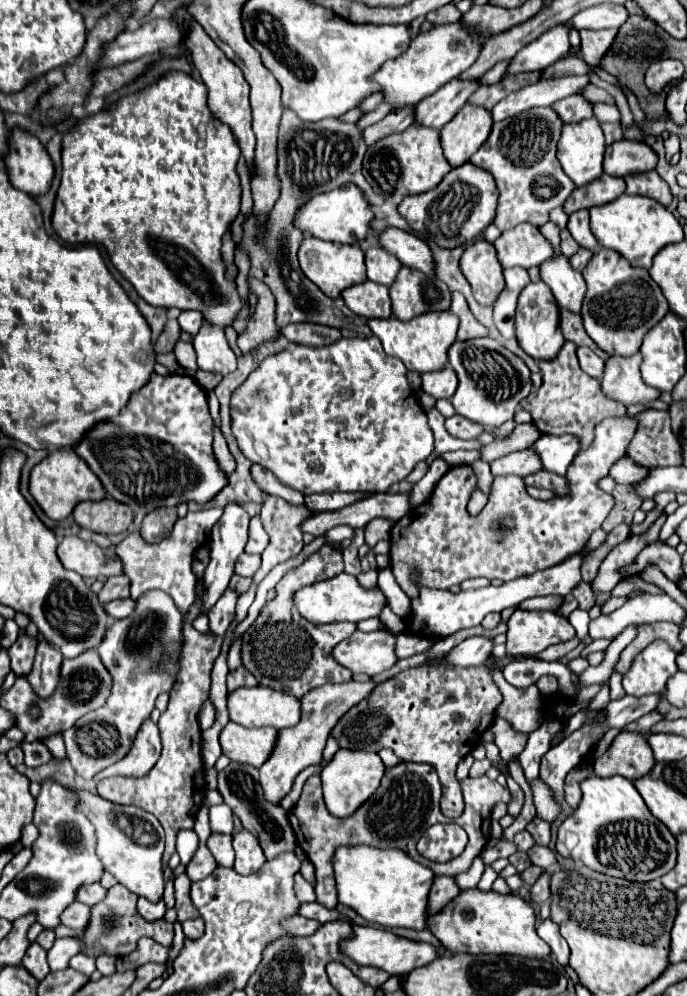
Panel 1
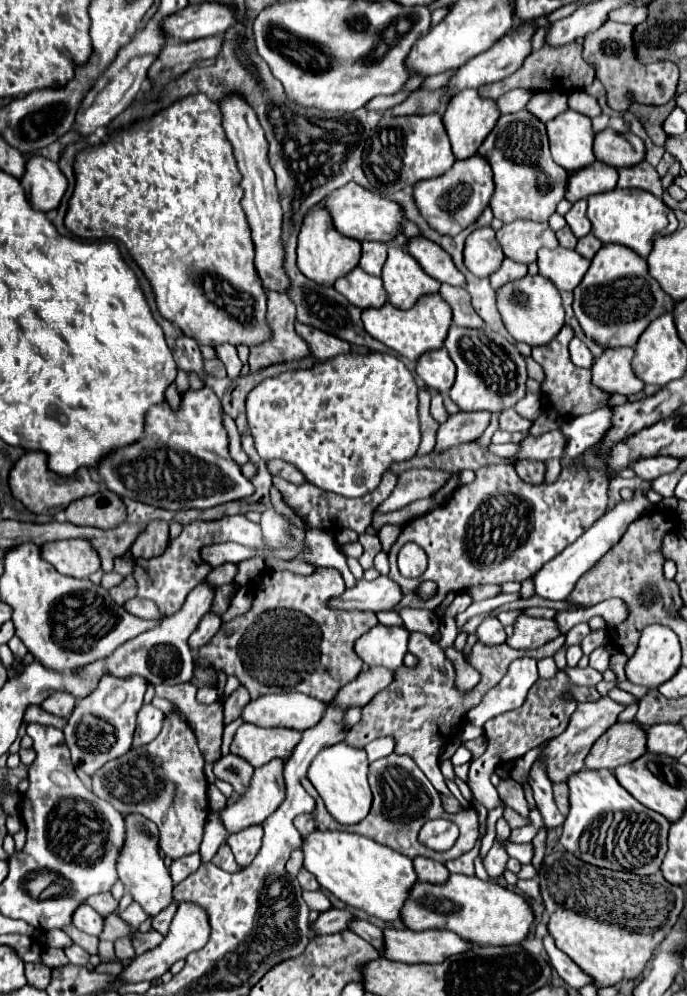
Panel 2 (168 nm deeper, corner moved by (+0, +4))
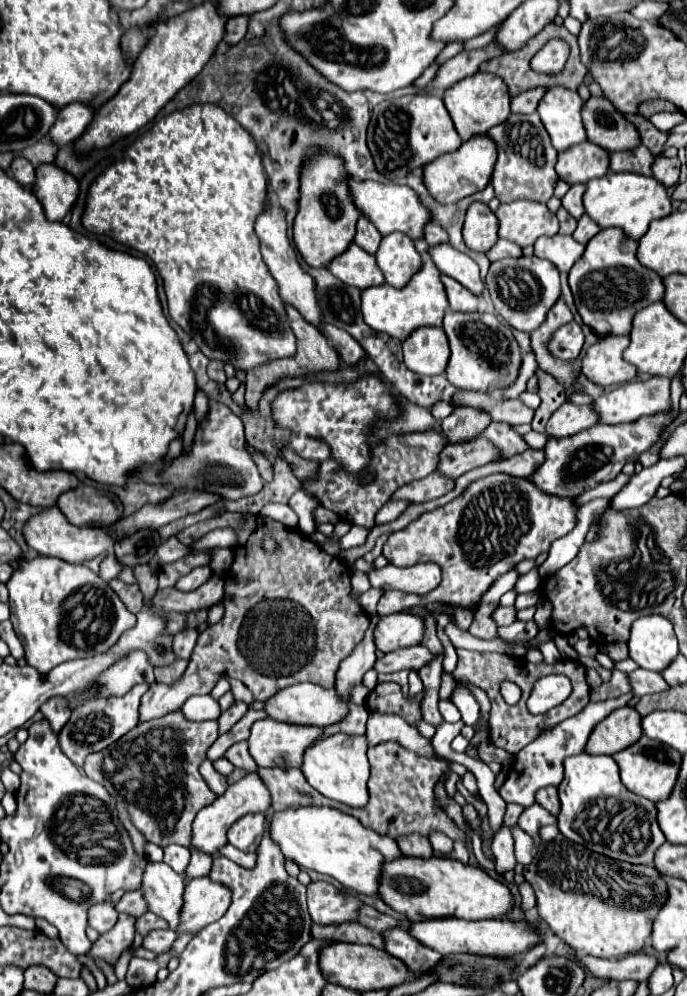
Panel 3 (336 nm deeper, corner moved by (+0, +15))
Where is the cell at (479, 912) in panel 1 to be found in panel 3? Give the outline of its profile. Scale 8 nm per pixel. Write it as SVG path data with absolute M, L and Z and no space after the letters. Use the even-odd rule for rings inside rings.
M397 857L383 865L383 877L379 883L379 897L397 913L409 921L459 917L469 921L499 919L513 907L511 891L497 879L489 877L481 867L463 865L449 857Z

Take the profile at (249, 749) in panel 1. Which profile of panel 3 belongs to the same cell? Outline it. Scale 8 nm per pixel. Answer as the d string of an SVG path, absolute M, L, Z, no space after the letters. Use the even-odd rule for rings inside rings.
M261 719L253 723L251 737L249 737L249 753L257 761L259 767L301 767L303 753L321 739L323 729L319 727L301 727L301 725L287 725L275 719Z

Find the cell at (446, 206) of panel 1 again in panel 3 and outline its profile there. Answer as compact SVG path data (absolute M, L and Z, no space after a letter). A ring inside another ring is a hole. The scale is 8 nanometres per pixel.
M477 135L469 141L465 141L455 153L447 153L447 157L439 157L439 161L431 161L431 165L425 167L423 181L429 193L439 201L439 203L455 203L471 193L481 191L483 187L489 185L493 165L497 161L497 145L489 135Z

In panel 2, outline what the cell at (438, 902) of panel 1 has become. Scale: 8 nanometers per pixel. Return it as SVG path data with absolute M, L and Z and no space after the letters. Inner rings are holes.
M415 858L415 872L419 876L419 882L429 882L429 884L445 884L449 880L449 870L445 864L437 864L435 860L429 858Z

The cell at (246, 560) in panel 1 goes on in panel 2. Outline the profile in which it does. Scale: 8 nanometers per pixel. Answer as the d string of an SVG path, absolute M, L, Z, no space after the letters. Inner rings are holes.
M227 562L227 564L223 564L223 566L213 568L213 570L209 572L207 580L209 580L213 586L223 586L223 584L233 582L233 580L235 580L235 576L237 576L237 564Z

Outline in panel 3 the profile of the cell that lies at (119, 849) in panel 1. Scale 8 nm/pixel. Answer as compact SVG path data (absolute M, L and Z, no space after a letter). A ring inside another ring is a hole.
M147 863L143 873L143 895L149 911L163 917L171 929L179 927L179 913L183 907L185 877L171 871L163 863Z

